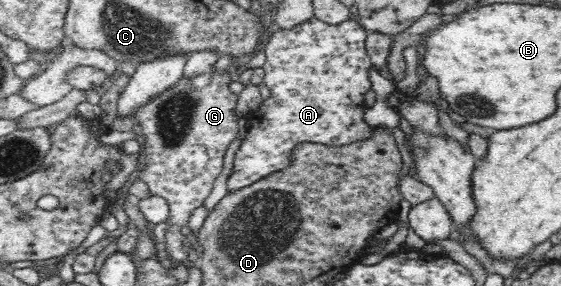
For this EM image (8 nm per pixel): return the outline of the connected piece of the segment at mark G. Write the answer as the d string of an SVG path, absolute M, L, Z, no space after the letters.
M210 69L191 78L183 75L176 85L160 92L132 111L131 117L142 127L141 135L144 136L145 142L143 151L145 151L146 166L139 171L140 178L148 184L152 196L163 197L168 202L168 228L164 238L166 251L176 265L187 263L188 255L192 251L190 241L182 233L182 229L186 227L188 221L197 219L197 216L202 213L204 200L210 195L214 181L224 171L224 153L228 151L228 145L238 137L236 119L238 96L230 91L230 83L232 83L232 77L228 70L218 73Z

